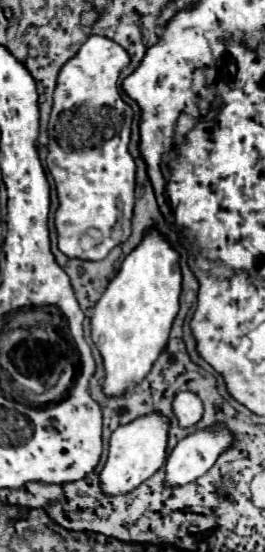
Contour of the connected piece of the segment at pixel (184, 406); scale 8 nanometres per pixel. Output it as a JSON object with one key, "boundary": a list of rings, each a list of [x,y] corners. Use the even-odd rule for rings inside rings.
{"boundary":[[[178,392],[174,398],[174,414],[182,428],[194,426],[202,418],[204,406],[202,400],[194,392]]]}

